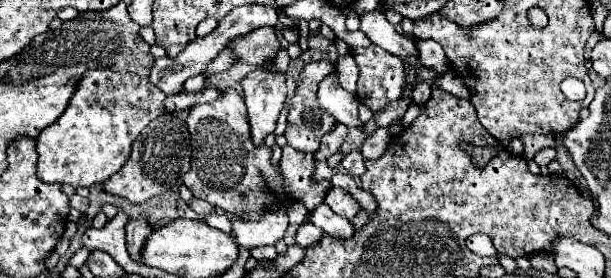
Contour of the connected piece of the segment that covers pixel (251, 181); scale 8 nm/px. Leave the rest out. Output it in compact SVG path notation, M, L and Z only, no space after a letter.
M235 89L223 91L223 97L191 107L187 117L191 133L191 169L183 173L181 181L195 197L221 207L227 213L241 213L259 221L265 213L281 209L293 201L303 203L309 211L323 203L331 181L313 181L315 165L313 155L299 153L293 147L285 147L279 167L271 163L271 149L267 145L253 145L249 137L249 119L243 97Z

